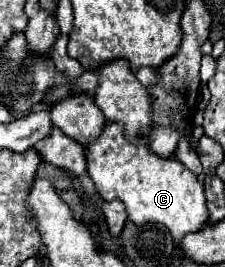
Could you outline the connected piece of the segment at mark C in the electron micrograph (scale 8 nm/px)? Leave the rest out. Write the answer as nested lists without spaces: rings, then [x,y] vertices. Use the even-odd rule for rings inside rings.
[[[107,122],[99,138],[85,146],[85,152],[87,172],[95,182],[97,192],[107,200],[121,200],[127,206],[131,222],[139,226],[147,222],[163,224],[171,230],[175,242],[179,242],[187,232],[201,230],[207,222],[209,212],[205,206],[203,184],[179,160],[157,156],[145,138],[131,142],[125,138],[123,126]]]

